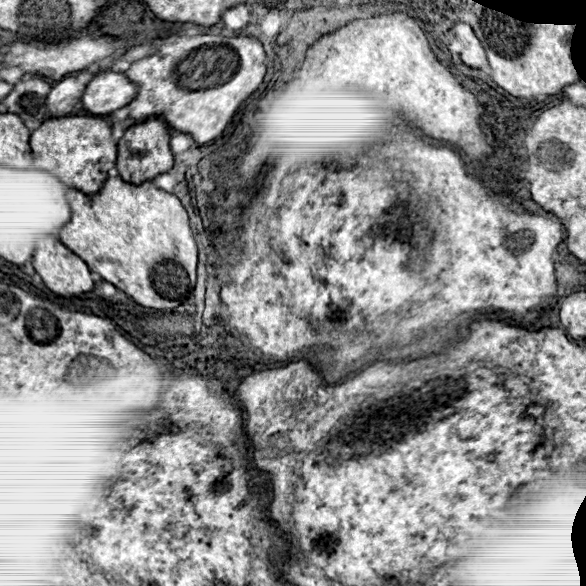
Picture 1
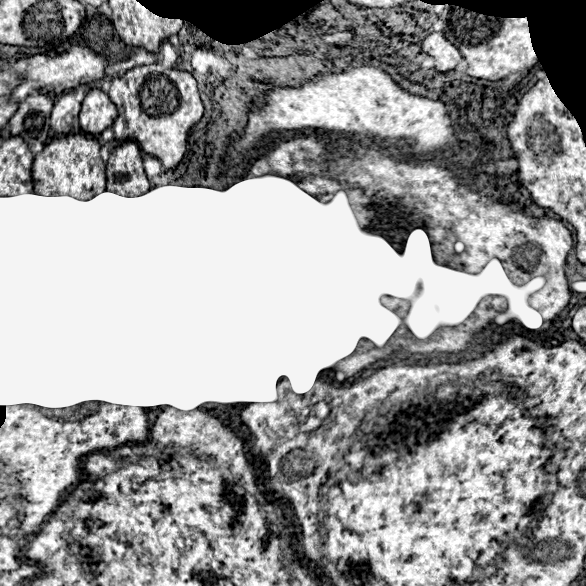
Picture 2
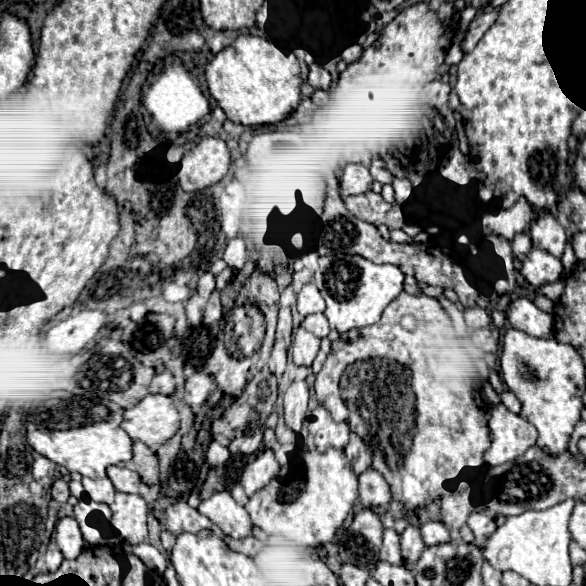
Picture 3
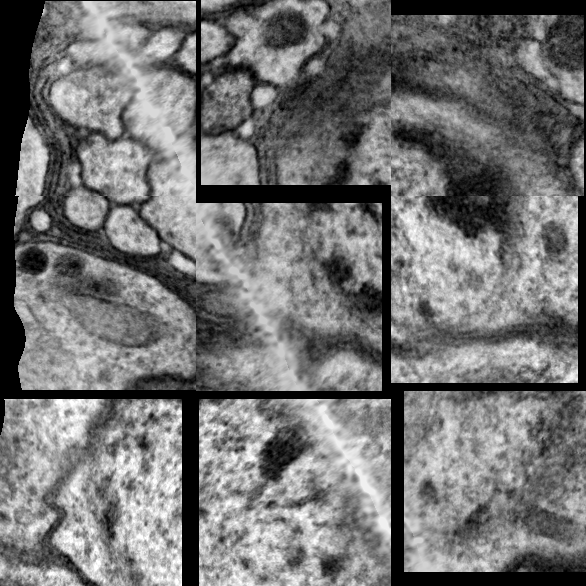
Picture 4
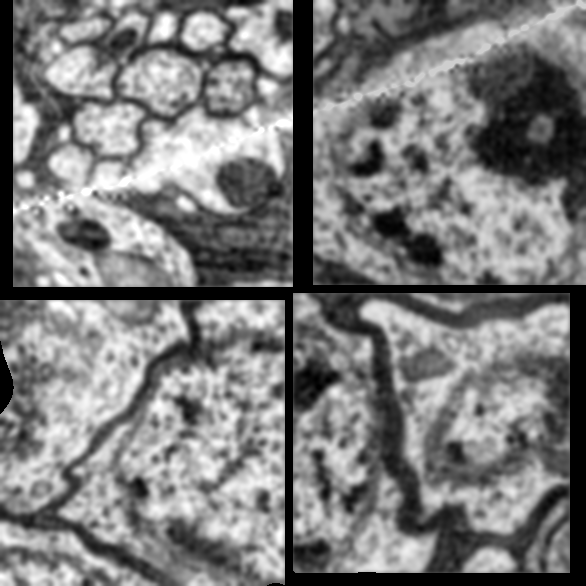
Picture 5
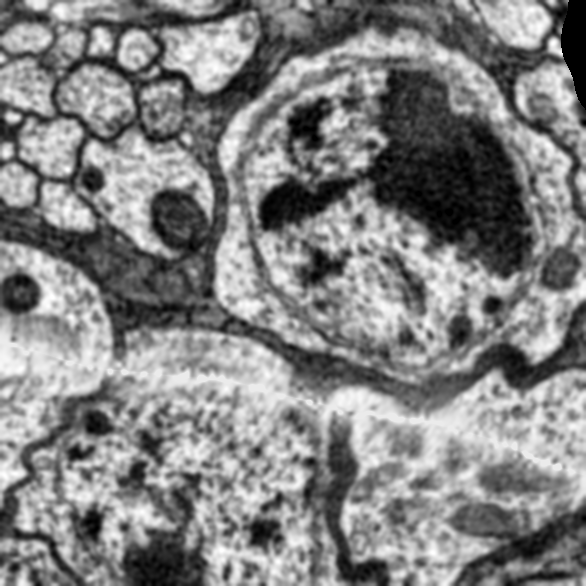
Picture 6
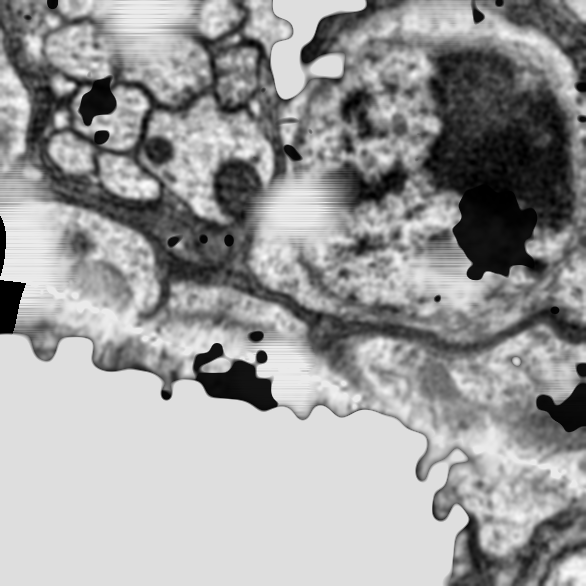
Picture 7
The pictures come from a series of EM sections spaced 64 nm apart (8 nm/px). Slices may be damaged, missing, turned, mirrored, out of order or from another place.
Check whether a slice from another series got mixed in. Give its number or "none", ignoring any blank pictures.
3

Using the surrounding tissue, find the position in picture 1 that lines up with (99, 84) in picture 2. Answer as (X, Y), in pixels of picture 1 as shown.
(116, 66)

